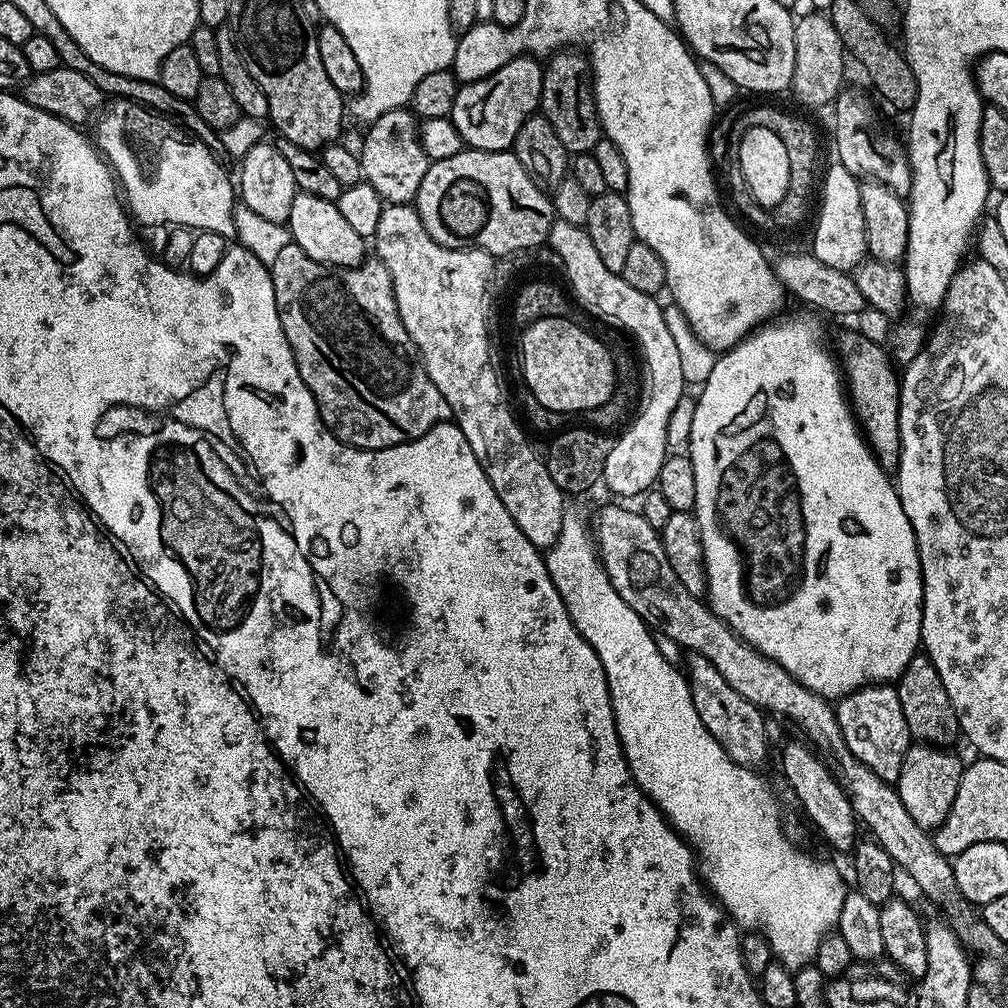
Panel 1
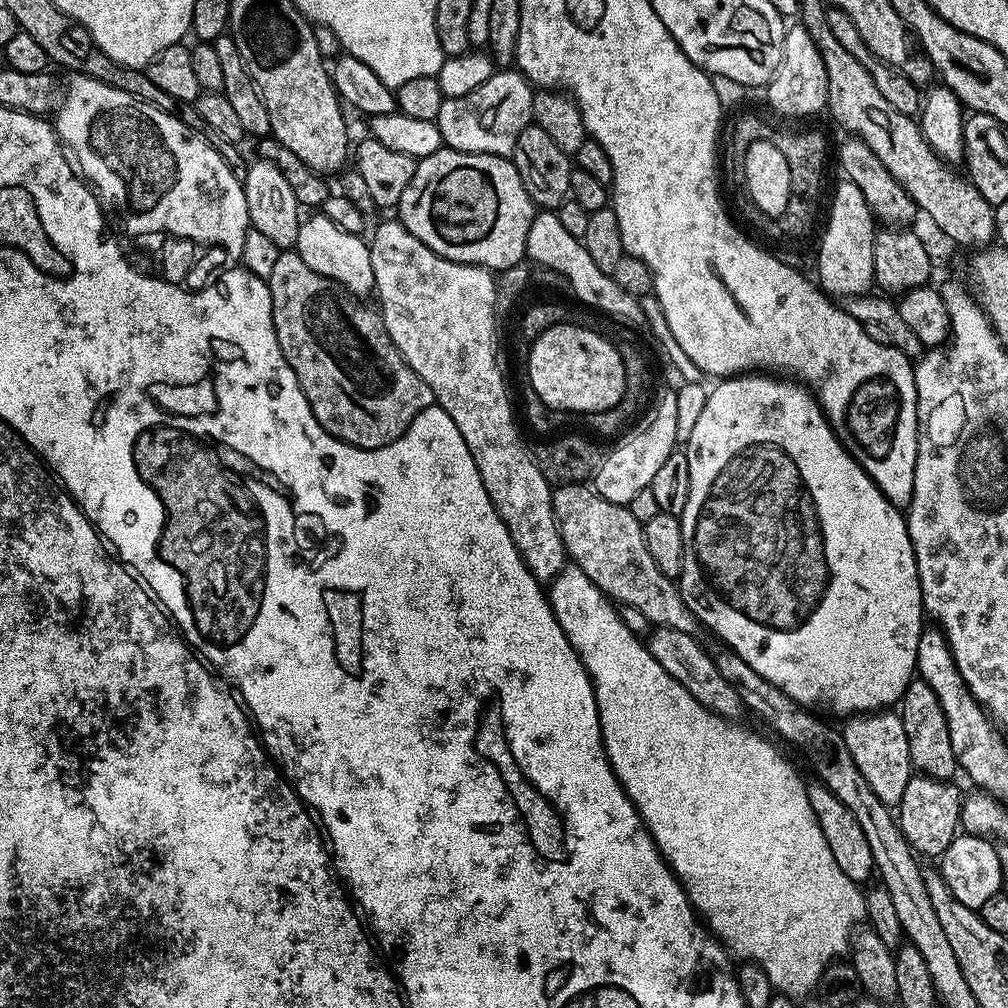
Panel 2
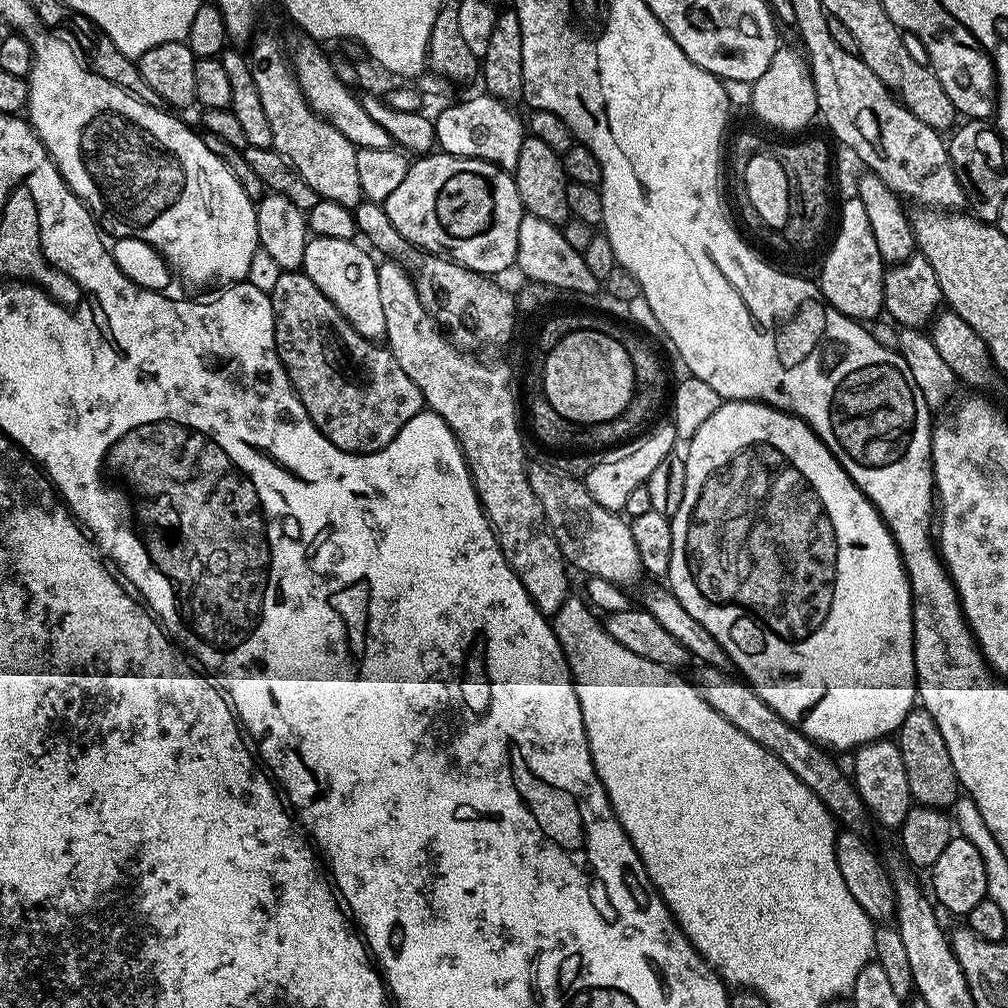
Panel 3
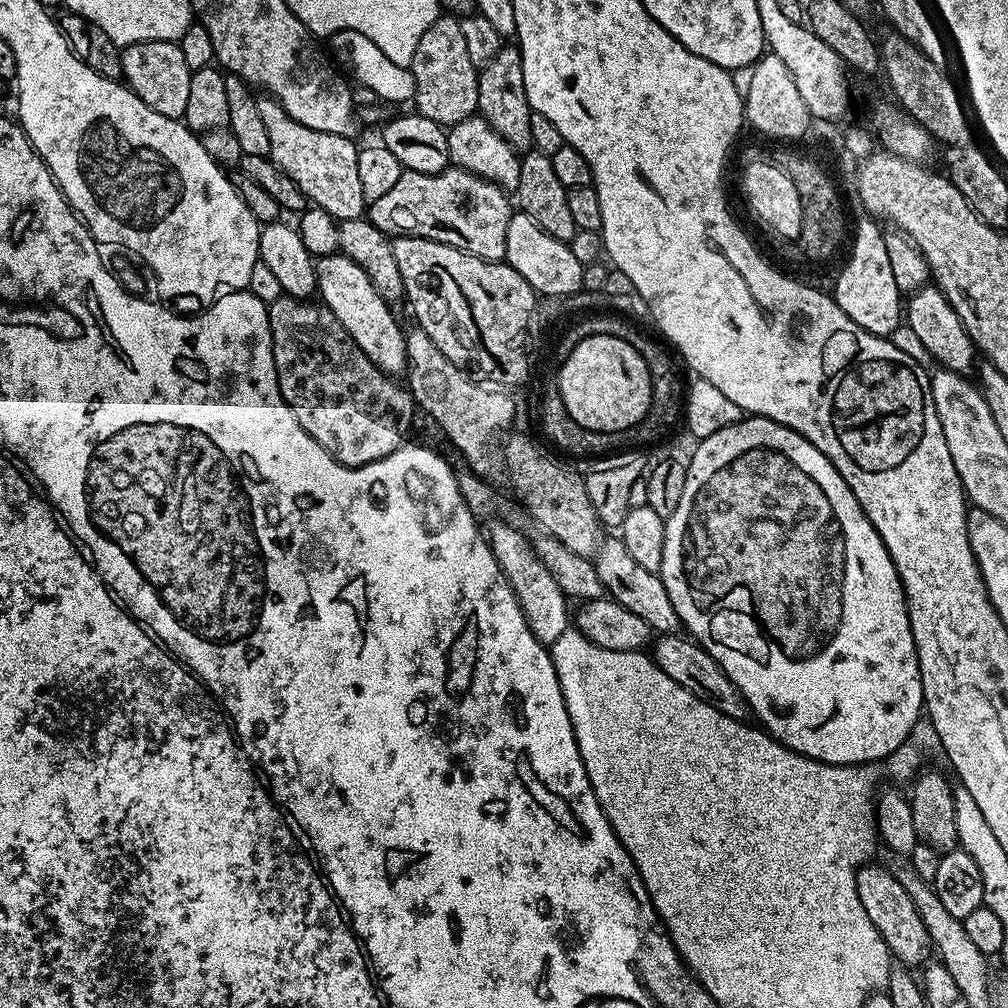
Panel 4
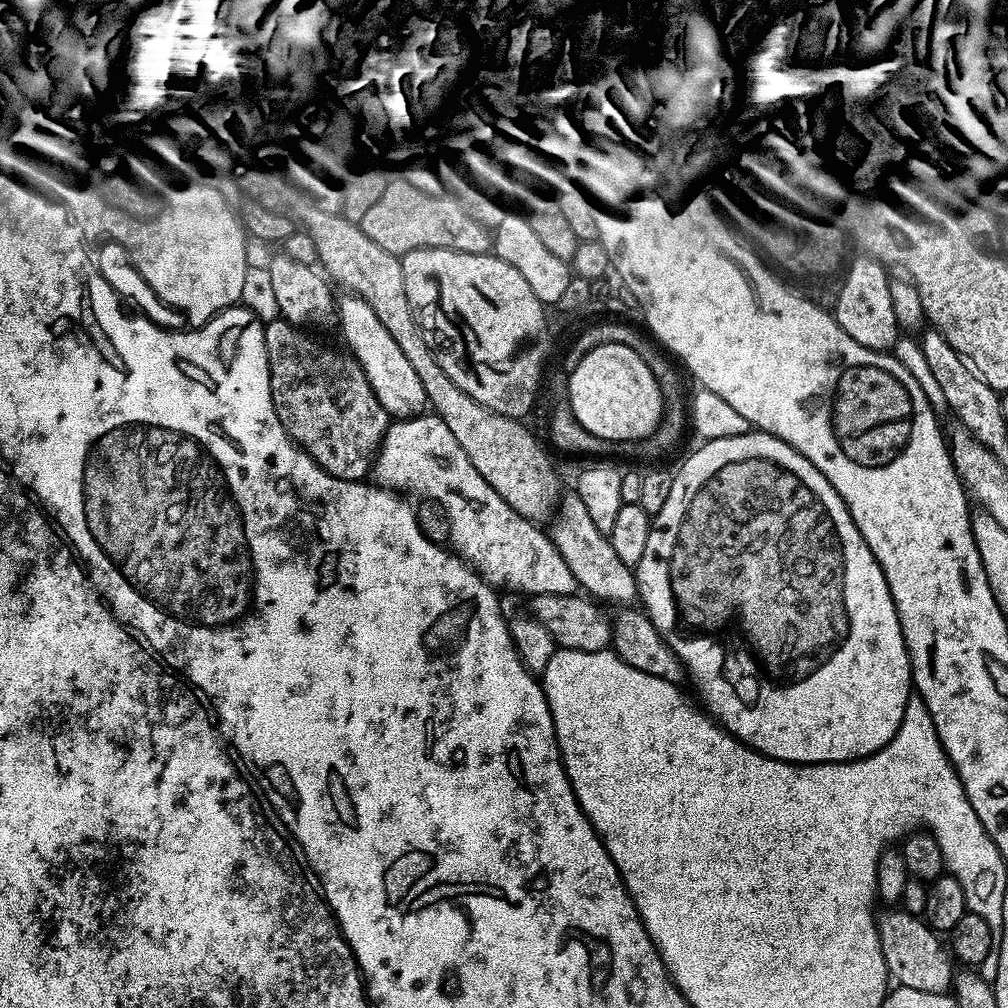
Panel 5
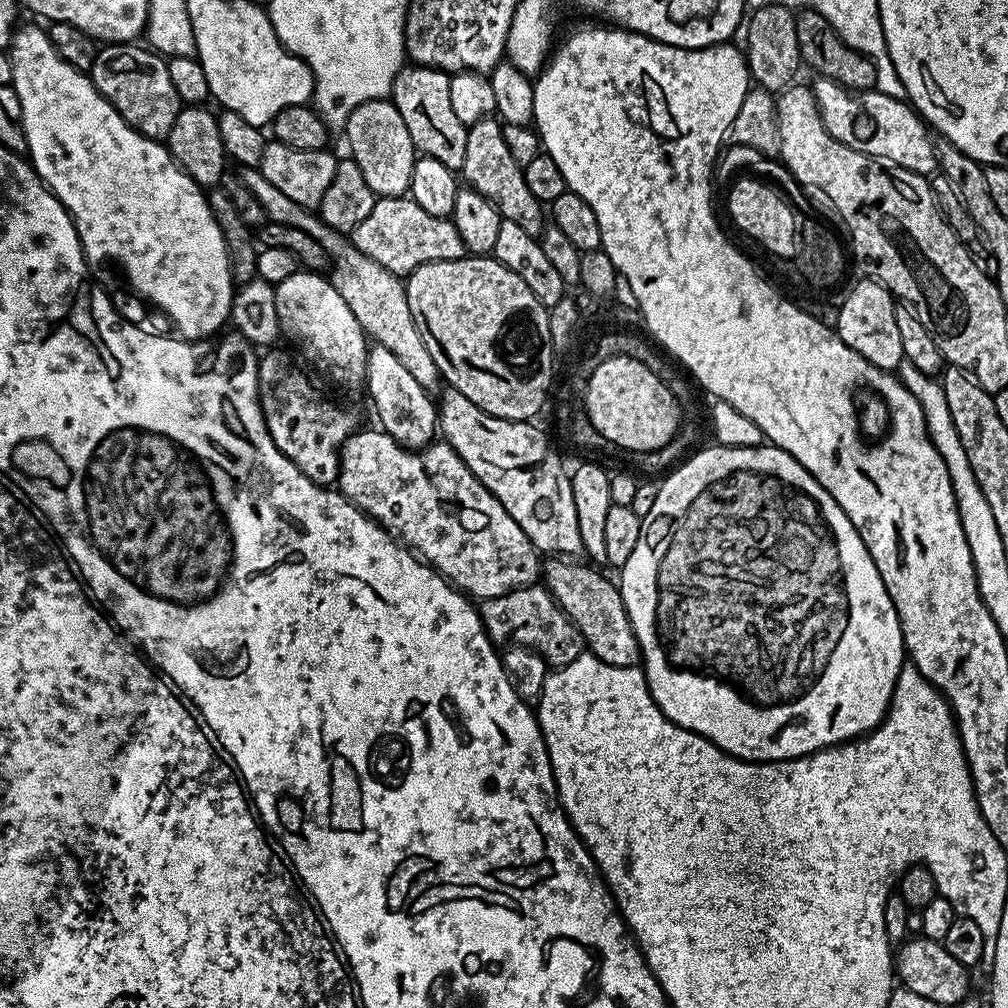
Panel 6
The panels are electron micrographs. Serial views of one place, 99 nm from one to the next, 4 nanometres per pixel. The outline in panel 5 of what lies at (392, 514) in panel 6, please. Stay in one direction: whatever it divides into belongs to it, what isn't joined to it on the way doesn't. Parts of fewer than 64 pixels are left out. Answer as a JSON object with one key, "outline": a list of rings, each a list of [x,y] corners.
{"outline":[[[426,412],[418,416],[414,416],[406,420],[396,420],[392,423],[389,423],[387,432],[384,435],[382,443],[380,443],[380,449],[376,453],[373,461],[373,466],[370,470],[371,477],[373,481],[380,485],[380,487],[390,488],[395,492],[403,492],[409,494],[408,492],[414,492],[416,494],[430,494],[431,498],[438,502],[446,512],[446,518],[448,520],[448,528],[450,530],[450,542],[449,545],[451,549],[456,552],[461,559],[467,561],[471,564],[472,568],[475,569],[477,573],[486,581],[487,584],[492,587],[503,590],[503,588],[510,588],[518,592],[526,592],[528,596],[541,595],[545,596],[546,594],[566,594],[567,596],[575,595],[579,591],[579,584],[577,579],[574,578],[574,574],[571,573],[570,568],[566,564],[566,560],[562,558],[562,554],[557,550],[557,547],[554,546],[549,533],[541,528],[535,521],[528,520],[524,516],[518,514],[512,506],[510,506],[501,495],[498,494],[492,486],[480,474],[478,470],[475,470],[474,464],[470,462],[470,458],[466,455],[466,450],[462,448],[458,443],[458,438],[454,436],[450,431],[450,426],[446,425],[446,422],[441,420],[440,416],[432,412]]]}

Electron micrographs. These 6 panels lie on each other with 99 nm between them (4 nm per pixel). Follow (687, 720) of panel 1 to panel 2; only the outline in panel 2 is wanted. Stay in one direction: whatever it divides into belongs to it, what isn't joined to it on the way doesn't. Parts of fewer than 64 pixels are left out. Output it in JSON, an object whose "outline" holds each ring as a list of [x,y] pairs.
{"outline":[[[565,566],[556,575],[556,579],[551,581],[546,595],[548,603],[552,605],[554,618],[558,618],[558,626],[562,626],[570,646],[574,646],[574,650],[580,655],[580,661],[588,668],[588,677],[592,680],[592,687],[596,689],[600,729],[608,761],[612,764],[612,773],[624,787],[624,793],[632,800],[636,813],[644,821],[644,827],[648,829],[648,834],[656,844],[660,855],[676,875],[677,882],[684,887],[684,893],[688,896],[692,907],[702,917],[708,931],[728,949],[733,957],[740,956],[741,961],[752,961],[766,972],[773,989],[779,995],[793,998],[807,997],[811,993],[808,991],[811,988],[813,991],[819,985],[826,966],[839,961],[843,957],[840,955],[843,952],[845,955],[849,951],[854,929],[865,919],[866,913],[861,885],[846,878],[846,874],[838,870],[838,862],[834,862],[834,854],[830,854],[830,846],[826,846],[826,834],[822,834],[822,826],[810,806],[806,780],[796,773],[795,766],[770,741],[763,740],[762,737],[755,736],[744,728],[739,728],[741,726],[739,723],[723,720],[718,714],[706,710],[706,706],[702,706],[681,684],[674,682],[674,678],[670,678],[670,674],[666,674],[666,670],[658,666],[654,654],[650,654],[647,643],[623,625],[613,601],[604,595],[601,588],[594,586],[594,582],[590,582],[590,578],[586,578],[586,574],[582,574],[580,568]]]}

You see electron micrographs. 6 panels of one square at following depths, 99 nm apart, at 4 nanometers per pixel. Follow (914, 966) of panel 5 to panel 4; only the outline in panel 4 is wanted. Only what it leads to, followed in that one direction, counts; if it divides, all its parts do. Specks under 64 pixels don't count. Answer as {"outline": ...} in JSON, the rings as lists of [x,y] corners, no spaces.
{"outline":[[[883,866],[868,867],[861,867],[856,874],[858,898],[862,902],[862,910],[866,910],[866,918],[870,918],[870,922],[874,922],[874,926],[880,931],[880,937],[886,942],[889,953],[901,965],[923,965],[928,956],[927,952],[930,952],[930,943],[926,927],[923,926],[922,918],[918,916],[910,896],[887,868]]]}

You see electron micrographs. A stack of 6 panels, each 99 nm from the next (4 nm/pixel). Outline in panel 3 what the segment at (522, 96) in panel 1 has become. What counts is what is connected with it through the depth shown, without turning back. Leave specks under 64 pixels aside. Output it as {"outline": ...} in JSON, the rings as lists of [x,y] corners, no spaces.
{"outline":[[[479,94],[469,100],[460,100],[434,116],[436,144],[439,151],[452,156],[465,156],[475,160],[485,160],[500,168],[515,169],[518,150],[526,135],[526,124],[515,112],[511,103],[499,100],[497,96]]]}

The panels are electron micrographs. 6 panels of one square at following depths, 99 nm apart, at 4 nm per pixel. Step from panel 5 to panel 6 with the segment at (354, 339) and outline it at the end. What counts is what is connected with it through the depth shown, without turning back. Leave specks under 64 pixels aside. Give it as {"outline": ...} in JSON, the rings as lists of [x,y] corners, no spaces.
{"outline":[[[379,346],[369,347],[368,375],[366,389],[372,404],[376,407],[376,416],[380,419],[379,427],[385,434],[404,448],[421,450],[427,448],[438,432],[438,408],[430,397],[429,389],[418,386],[418,381],[390,354],[390,350]]]}

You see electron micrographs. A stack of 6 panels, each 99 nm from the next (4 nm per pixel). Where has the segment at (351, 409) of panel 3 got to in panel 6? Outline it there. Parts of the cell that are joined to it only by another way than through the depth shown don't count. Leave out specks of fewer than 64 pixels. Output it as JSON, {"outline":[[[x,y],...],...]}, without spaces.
{"outline":[[[268,350],[259,357],[258,394],[260,409],[274,438],[274,446],[310,478],[310,482],[332,486],[337,483],[340,474],[340,452],[348,436],[357,431],[356,416],[348,408],[327,400],[312,385],[312,380],[292,361],[288,352]]]}

